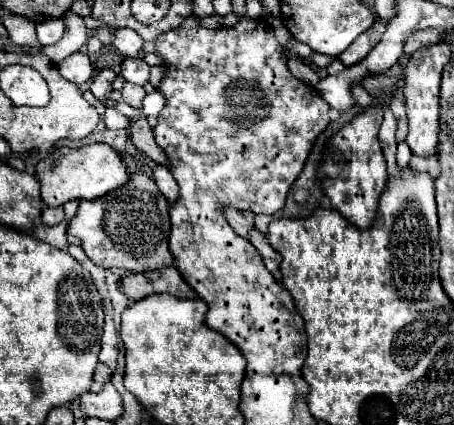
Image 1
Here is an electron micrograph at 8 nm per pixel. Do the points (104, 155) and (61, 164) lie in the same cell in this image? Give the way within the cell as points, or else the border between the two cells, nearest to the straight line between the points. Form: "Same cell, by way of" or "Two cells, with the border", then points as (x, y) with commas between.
Same cell, by way of (83, 156)

